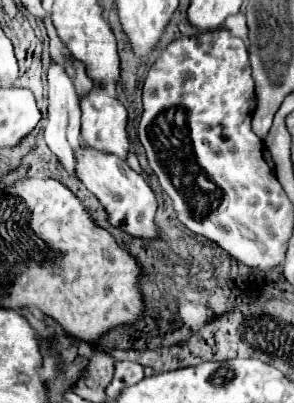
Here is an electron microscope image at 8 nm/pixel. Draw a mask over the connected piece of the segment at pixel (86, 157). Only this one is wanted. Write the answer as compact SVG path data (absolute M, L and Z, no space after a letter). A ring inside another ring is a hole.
M82 144L80 150L74 150L74 158L76 158L76 166L74 166L76 176L104 204L112 226L124 230L130 236L156 238L158 230L154 224L154 214L156 214L158 202L142 174L134 172L126 164L126 160L120 160L118 156L102 150L94 150L86 144Z

